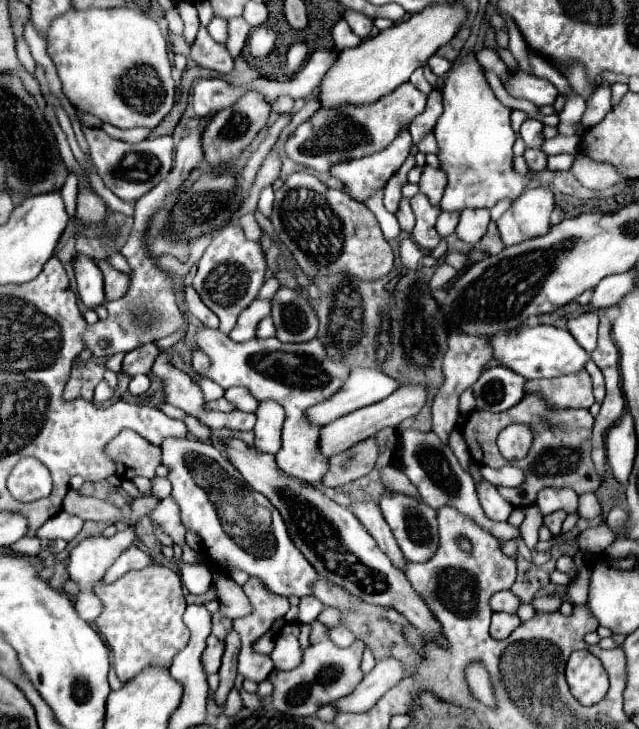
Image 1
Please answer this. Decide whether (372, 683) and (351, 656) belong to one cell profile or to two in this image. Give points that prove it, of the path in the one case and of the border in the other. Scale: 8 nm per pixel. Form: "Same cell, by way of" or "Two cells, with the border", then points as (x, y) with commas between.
Two cells, with the border (329, 704), (352, 693), (360, 684), (360, 681), (362, 681), (364, 675)

